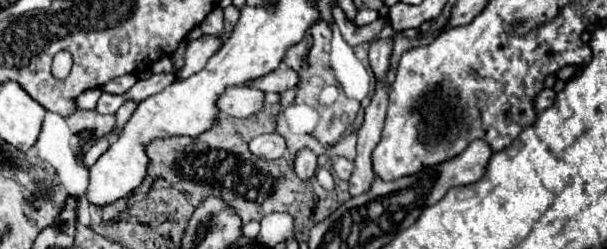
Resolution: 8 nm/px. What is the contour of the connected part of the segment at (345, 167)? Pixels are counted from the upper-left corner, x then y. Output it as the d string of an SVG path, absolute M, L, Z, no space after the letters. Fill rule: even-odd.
M335 158L335 172L337 172L337 176L341 178L341 180L349 180L349 176L351 176L351 172L353 172L353 164L349 162L349 160L345 160L345 158Z

